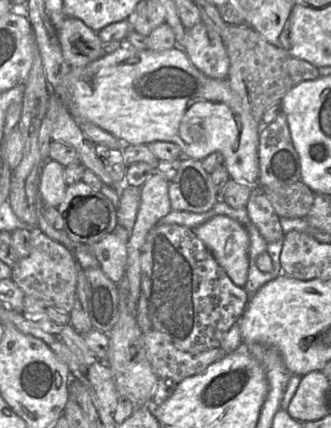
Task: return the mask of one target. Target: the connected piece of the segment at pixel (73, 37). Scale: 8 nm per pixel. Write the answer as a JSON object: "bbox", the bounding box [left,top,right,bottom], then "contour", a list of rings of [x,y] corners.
{"bbox":[56,17,104,67],"contour":[[[67,17],[60,25],[56,25],[56,33],[62,55],[71,67],[83,67],[104,55],[103,42],[98,33],[85,25],[81,20]]]}

